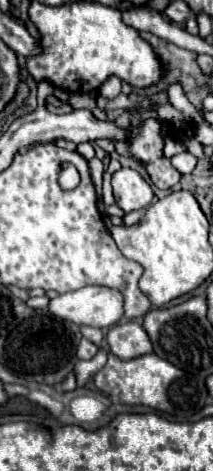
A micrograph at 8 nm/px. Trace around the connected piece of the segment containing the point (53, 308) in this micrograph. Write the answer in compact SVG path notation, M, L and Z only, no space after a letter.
M84 286L52 298L48 310L78 326L86 324L108 328L122 318L122 298L116 290L108 290L104 286Z

